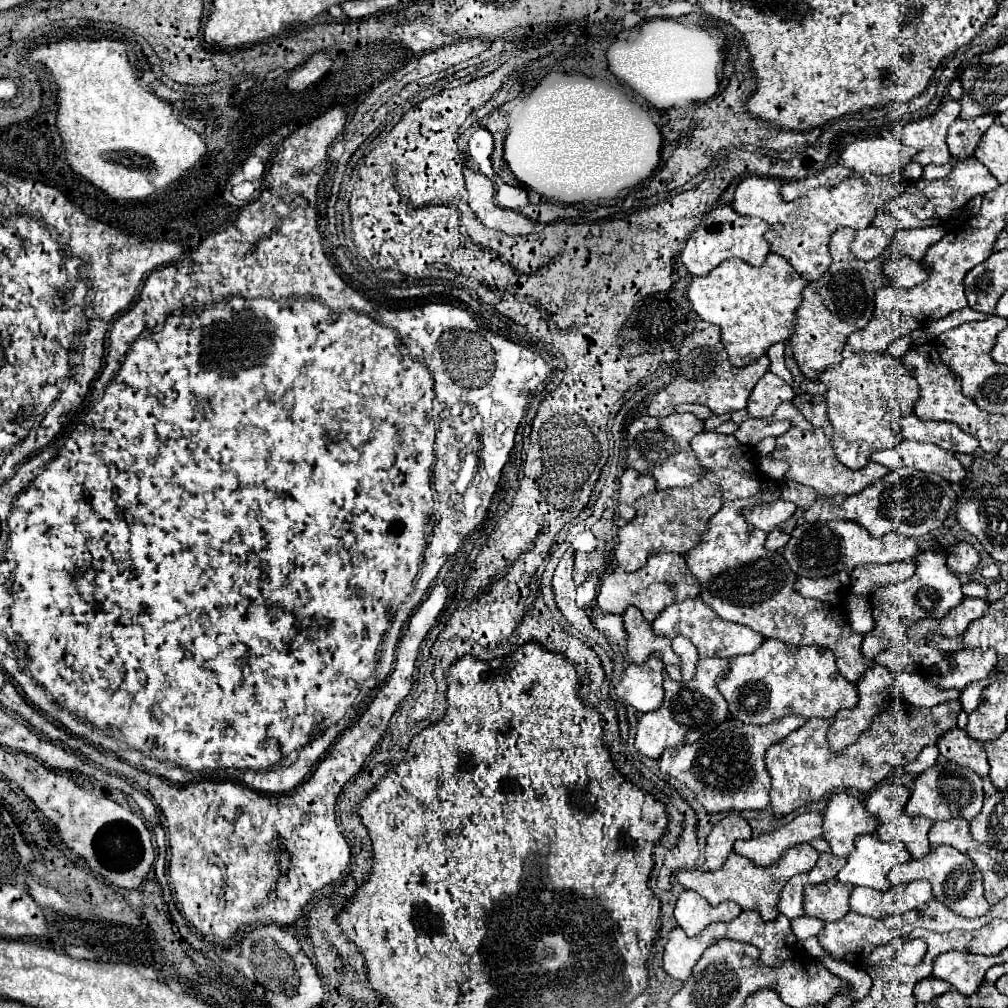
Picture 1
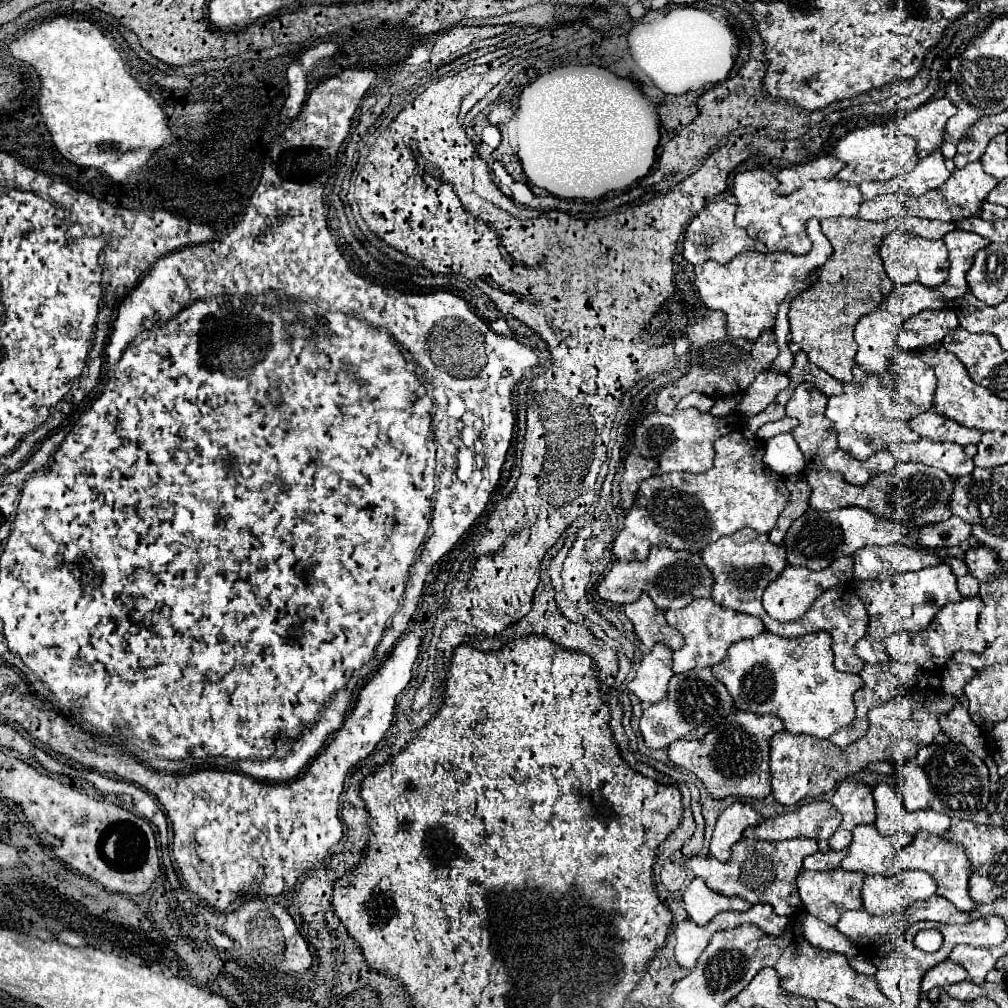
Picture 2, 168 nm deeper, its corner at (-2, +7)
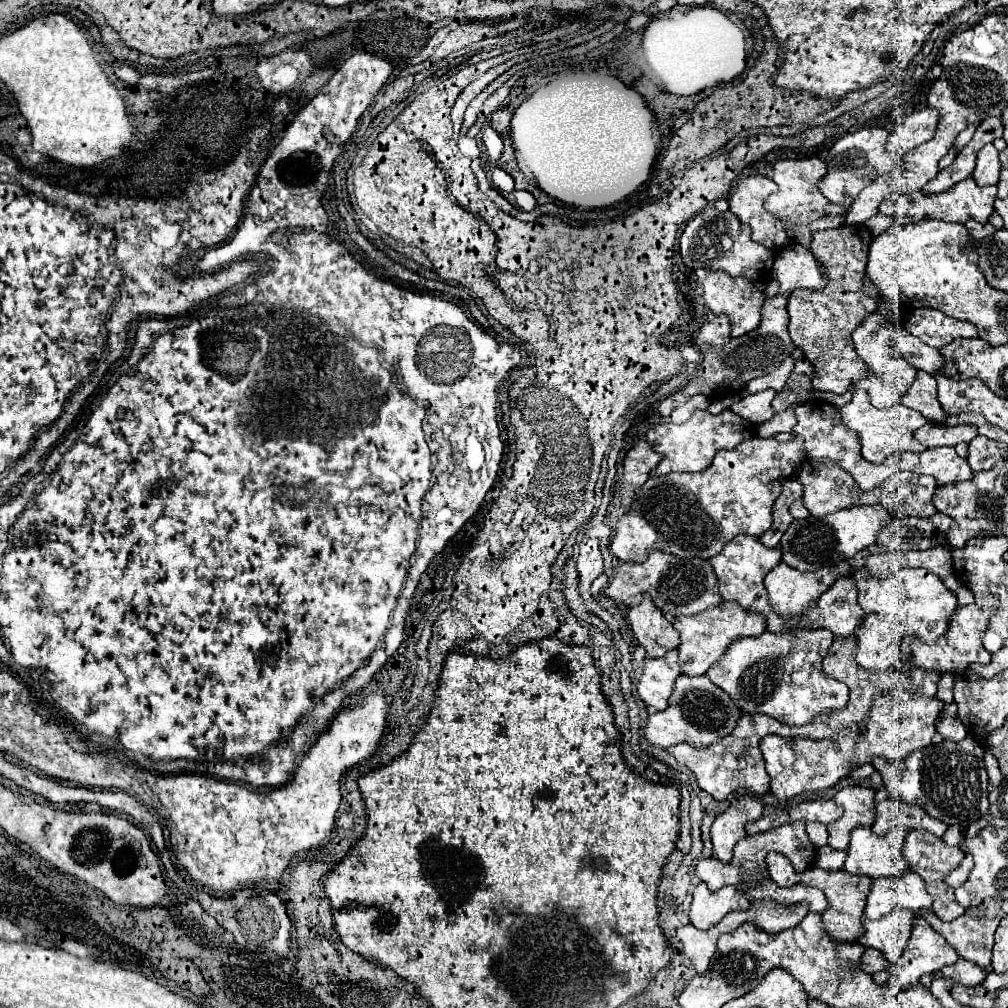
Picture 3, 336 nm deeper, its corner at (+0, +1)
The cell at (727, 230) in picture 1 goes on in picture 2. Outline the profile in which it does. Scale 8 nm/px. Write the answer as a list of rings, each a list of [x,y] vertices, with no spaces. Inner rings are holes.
[[[725,199],[711,201],[687,227],[685,241],[683,241],[683,255],[693,265],[703,265],[709,259],[715,259],[719,263],[729,263],[733,257],[741,255],[743,251],[765,251],[765,245],[759,241],[753,241],[745,229],[737,227],[735,223],[735,203],[729,203]]]

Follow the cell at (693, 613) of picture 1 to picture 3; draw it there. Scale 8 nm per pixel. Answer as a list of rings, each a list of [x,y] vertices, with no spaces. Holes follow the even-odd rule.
[[[723,601],[721,605],[709,607],[693,617],[675,617],[673,627],[681,635],[681,643],[677,647],[681,671],[683,675],[693,677],[693,675],[705,675],[705,671],[725,653],[731,641],[739,637],[757,637],[765,631],[767,623],[763,615],[755,611],[743,611],[735,601]]]

